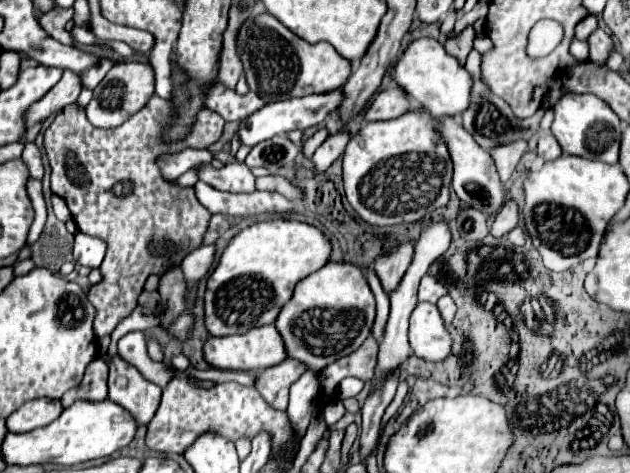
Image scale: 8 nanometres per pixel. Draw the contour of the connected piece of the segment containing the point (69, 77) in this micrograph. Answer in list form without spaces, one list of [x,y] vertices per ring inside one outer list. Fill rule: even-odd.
[[[66,69],[62,79],[56,83],[56,87],[50,89],[50,93],[46,93],[38,103],[34,103],[34,107],[30,107],[30,111],[26,113],[26,127],[32,127],[44,121],[48,115],[62,111],[62,107],[78,99],[80,91],[82,91],[80,75]]]

